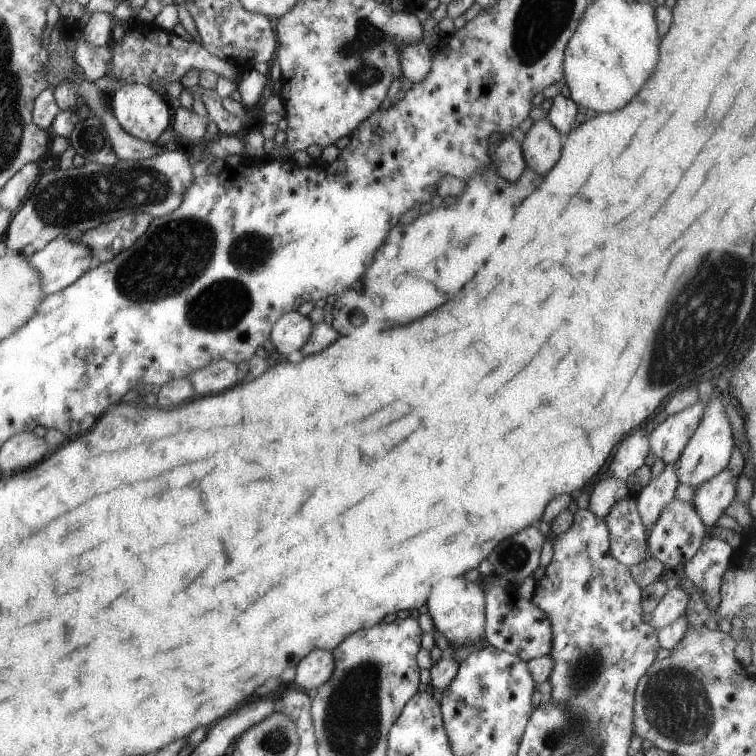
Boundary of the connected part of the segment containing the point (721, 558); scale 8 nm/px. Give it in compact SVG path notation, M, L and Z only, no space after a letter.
M708 536L694 558L684 565L686 576L702 592L703 599L712 609L716 609L721 601L719 590L734 551L728 542Z

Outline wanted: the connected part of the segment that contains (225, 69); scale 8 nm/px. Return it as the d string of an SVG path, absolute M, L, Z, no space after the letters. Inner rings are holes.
M136 18L132 19L131 27L124 33L122 39L119 42L112 39L112 44L109 47L112 58L110 70L106 75L113 76L115 81L111 90L105 91L108 94L130 83L164 86L166 82L180 82L184 74L192 68L199 71L214 71L220 77L234 82L236 87L242 75L242 72L234 64L220 60L220 58L208 52L207 48L204 48L200 43L196 43L194 40L186 41L175 32L169 33L163 28L158 28L154 21L139 24Z

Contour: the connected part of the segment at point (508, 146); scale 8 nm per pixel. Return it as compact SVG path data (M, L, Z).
M510 134L507 140L499 144L496 154L491 156L496 170L510 182L516 182L527 167L521 140L518 134Z

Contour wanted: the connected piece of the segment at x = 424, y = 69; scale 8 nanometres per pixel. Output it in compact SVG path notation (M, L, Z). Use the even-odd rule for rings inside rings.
M428 41L404 45L400 51L399 61L403 75L413 83L420 82L428 74L432 64Z

